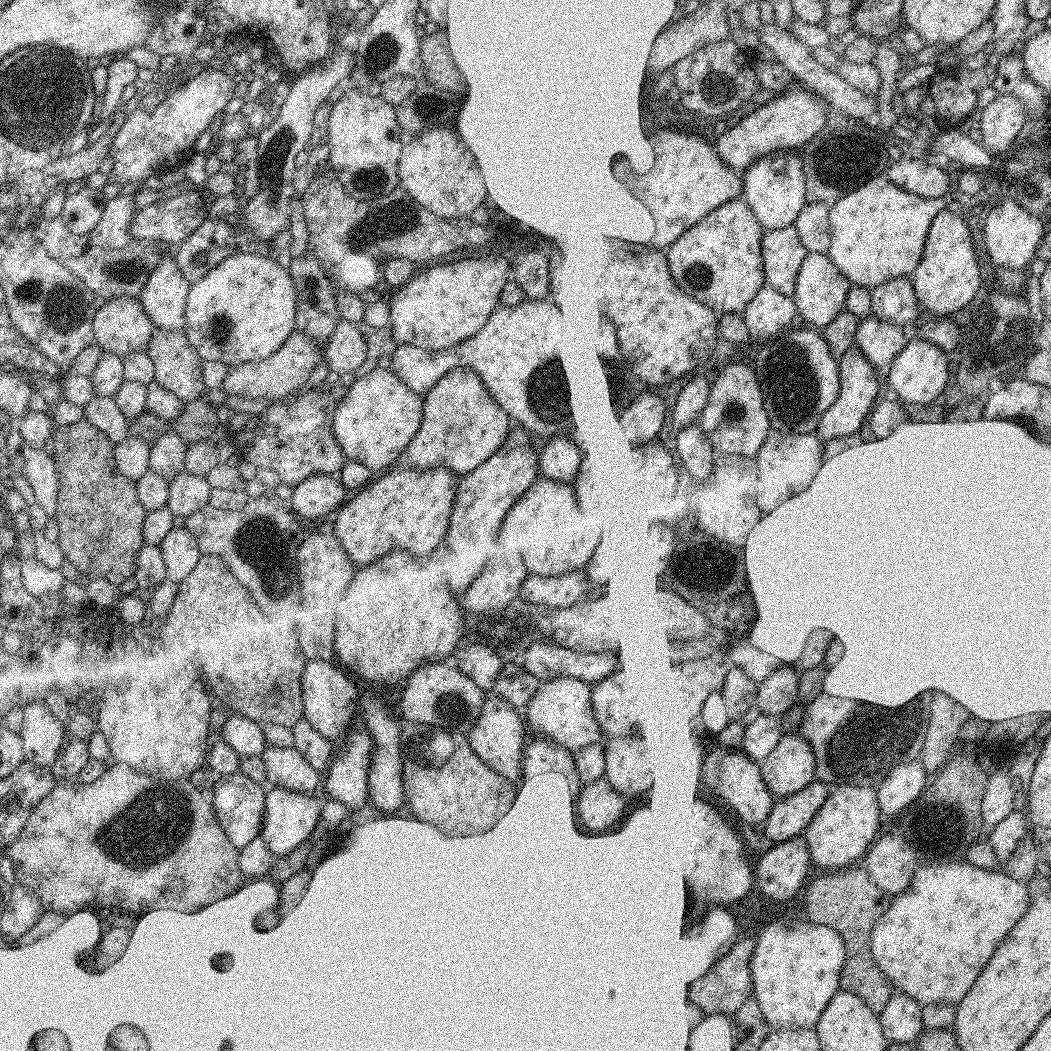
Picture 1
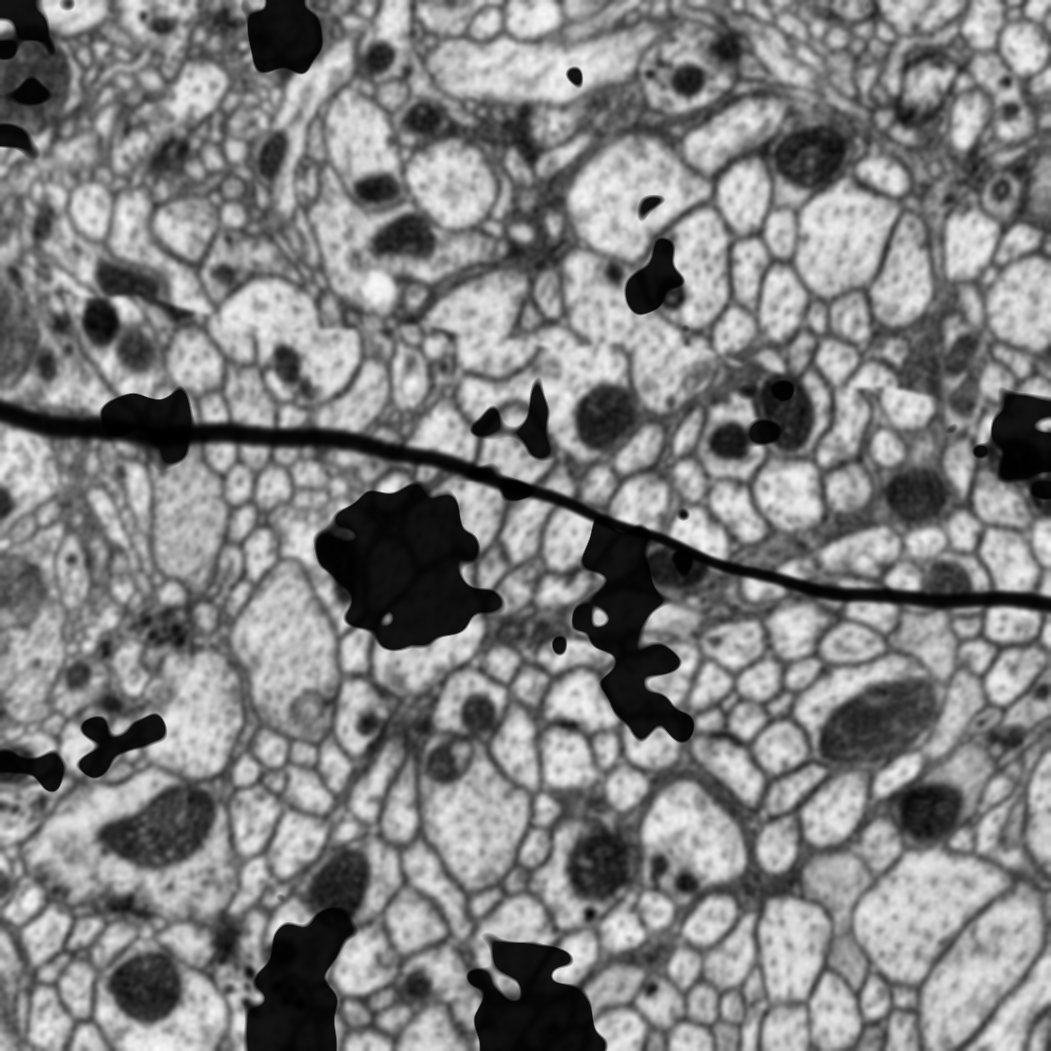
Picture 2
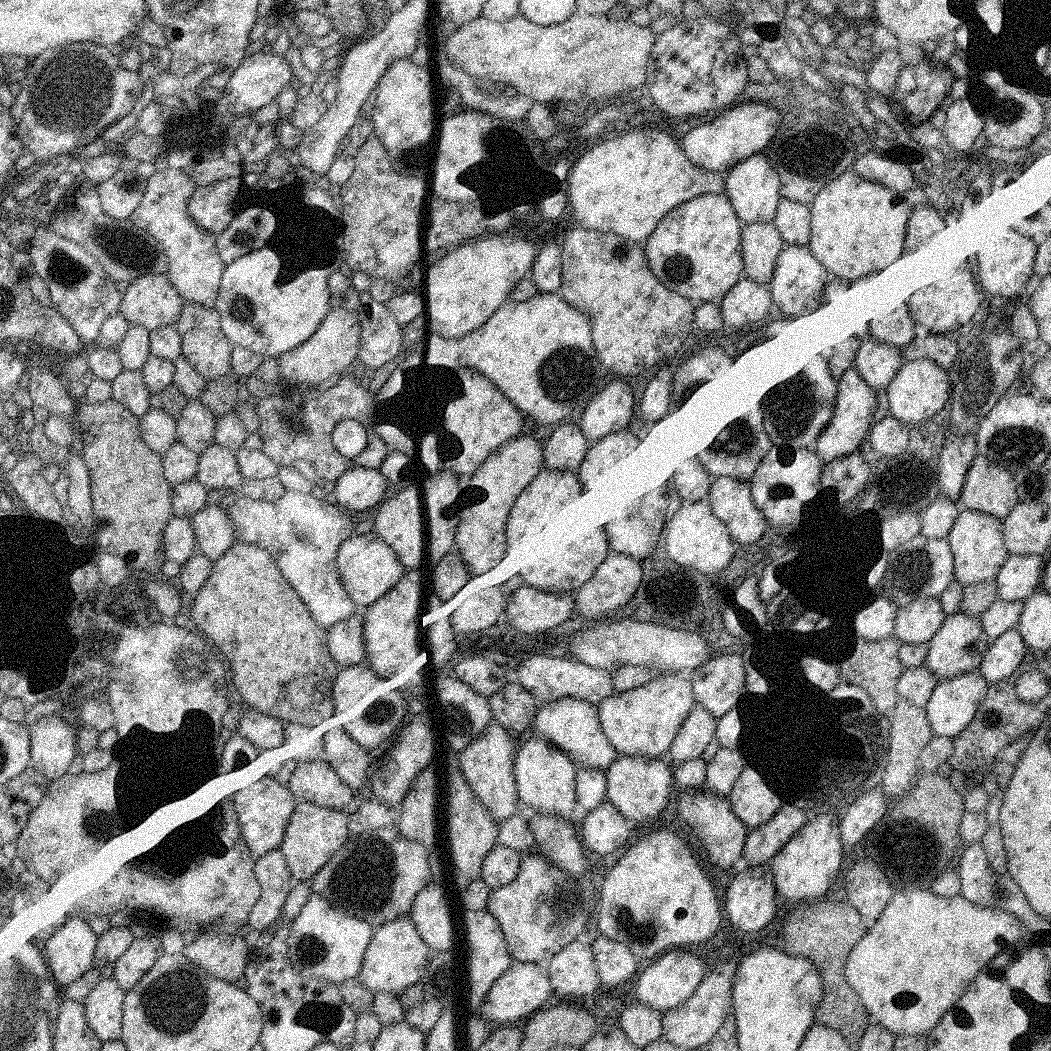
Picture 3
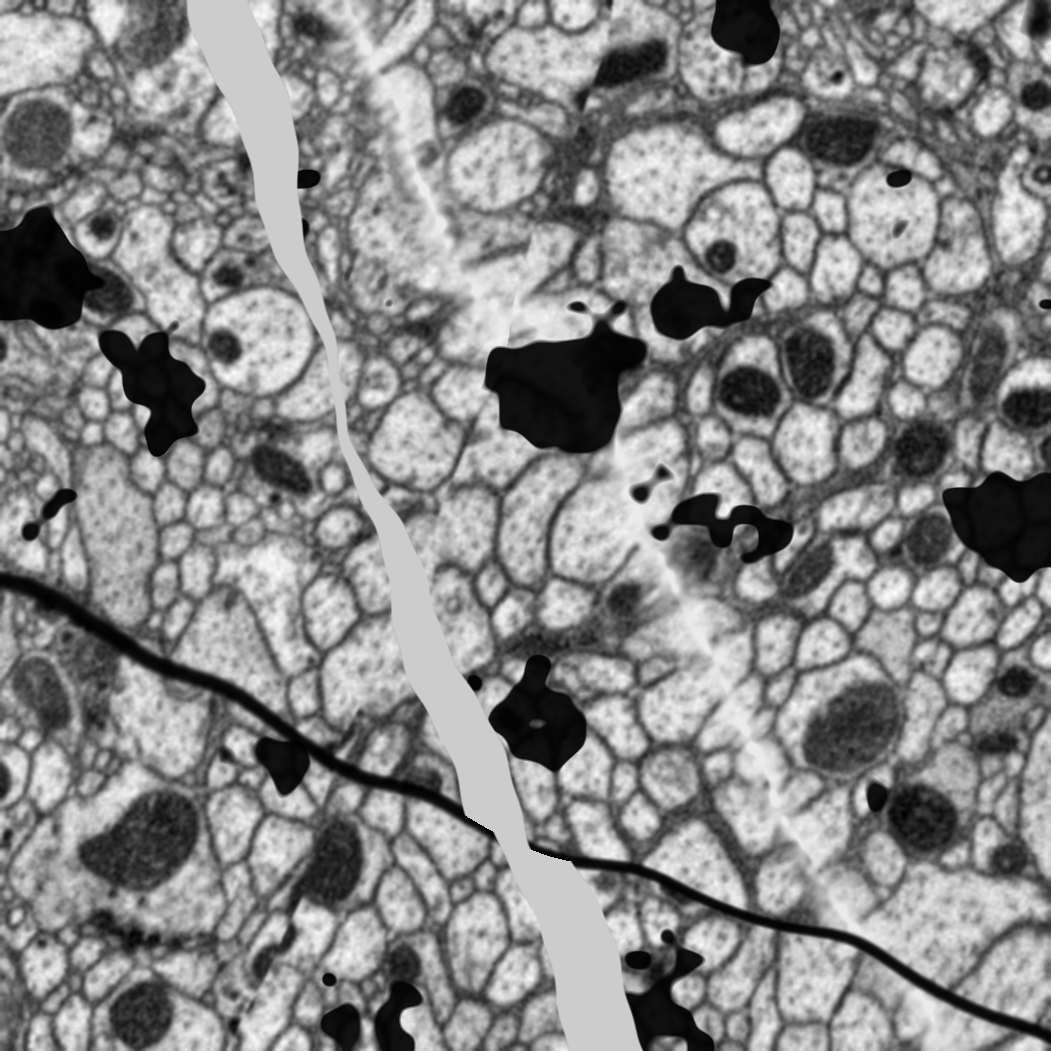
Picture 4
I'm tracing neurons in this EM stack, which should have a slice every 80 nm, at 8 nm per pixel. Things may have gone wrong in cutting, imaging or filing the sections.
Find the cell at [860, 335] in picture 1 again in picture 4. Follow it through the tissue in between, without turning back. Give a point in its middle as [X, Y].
[893, 329]

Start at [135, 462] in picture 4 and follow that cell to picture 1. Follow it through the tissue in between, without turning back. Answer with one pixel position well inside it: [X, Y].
[131, 455]

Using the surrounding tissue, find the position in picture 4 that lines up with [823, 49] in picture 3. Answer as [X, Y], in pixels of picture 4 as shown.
[854, 33]

